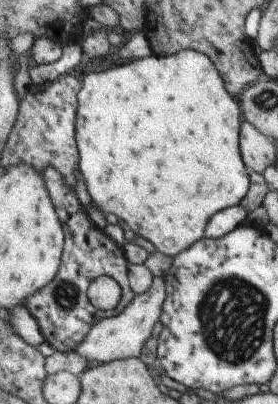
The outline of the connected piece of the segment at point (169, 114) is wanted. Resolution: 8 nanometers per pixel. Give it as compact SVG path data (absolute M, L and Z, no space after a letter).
M183 50L171 56L153 54L150 57L112 67L112 69L92 71L83 77L78 101L76 137L80 152L79 171L85 180L92 203L98 205L106 213L113 213L118 219L124 219L129 229L150 241L158 252L175 258L179 253L190 249L206 236L206 225L212 217L224 209L240 205L244 197L248 195L252 180L241 153L241 105L238 105L234 101L234 96L230 95L225 79L208 55L196 50Z

